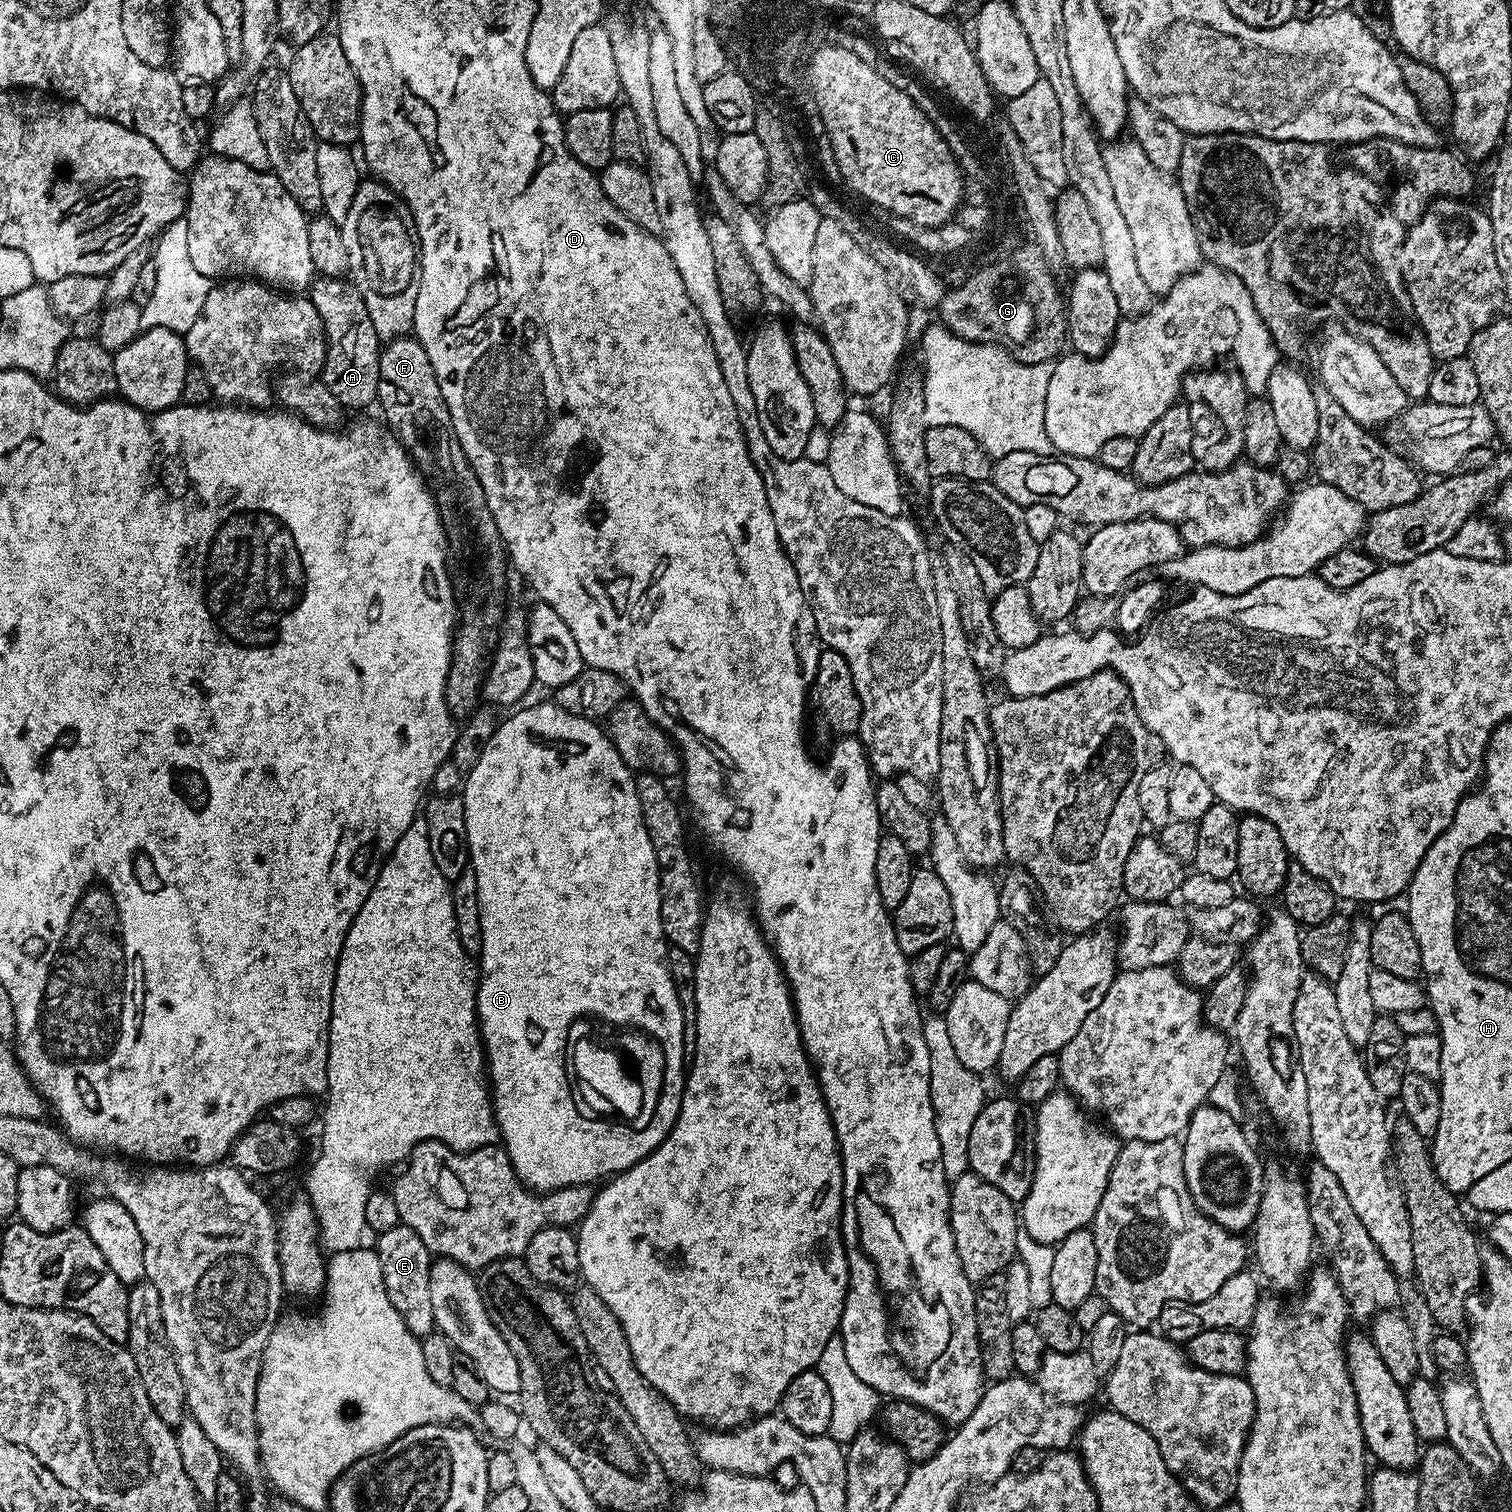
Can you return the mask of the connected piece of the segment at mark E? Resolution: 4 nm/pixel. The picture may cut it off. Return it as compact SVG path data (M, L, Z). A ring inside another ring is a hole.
M399 1224L394 1230L386 1230L376 1237L374 1251L378 1254L378 1262L382 1262L382 1282L386 1286L386 1298L390 1298L390 1306L402 1314L410 1334L418 1338L429 1335L436 1328L434 1305L430 1303L430 1270L433 1253L428 1251L426 1242L410 1230L410 1226Z

